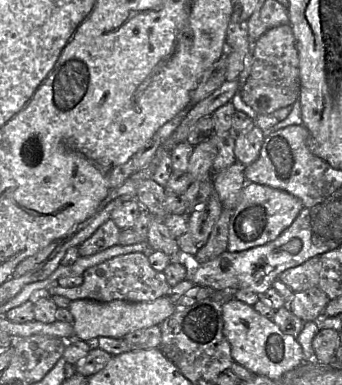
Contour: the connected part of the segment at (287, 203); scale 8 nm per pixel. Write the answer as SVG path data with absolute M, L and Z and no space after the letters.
M246 182L230 218L227 251L244 251L273 241L293 223L302 209L301 200L286 191Z

